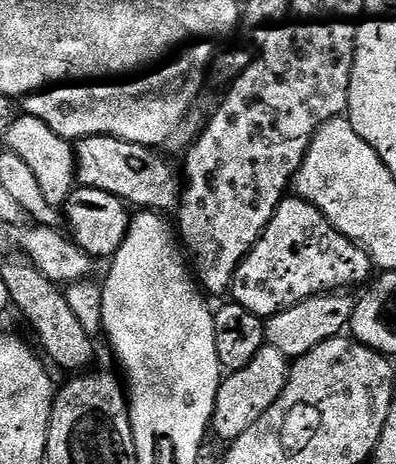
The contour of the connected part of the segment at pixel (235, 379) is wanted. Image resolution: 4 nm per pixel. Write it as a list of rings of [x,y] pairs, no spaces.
[[[264,344],[260,351],[256,351],[252,363],[248,367],[240,367],[240,371],[226,373],[223,376],[220,387],[216,391],[216,403],[214,404],[214,414],[210,420],[212,433],[225,443],[233,443],[237,437],[244,435],[252,423],[280,399],[287,381],[290,380],[291,362],[284,355],[284,351],[276,351],[276,347]]]

